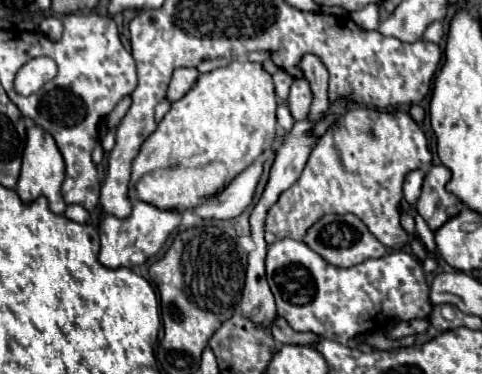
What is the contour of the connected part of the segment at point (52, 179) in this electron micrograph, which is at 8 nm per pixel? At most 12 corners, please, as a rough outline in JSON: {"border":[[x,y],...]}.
{"border":[[33,121],[17,181],[25,203],[45,195],[63,213],[65,163],[51,133]]}

